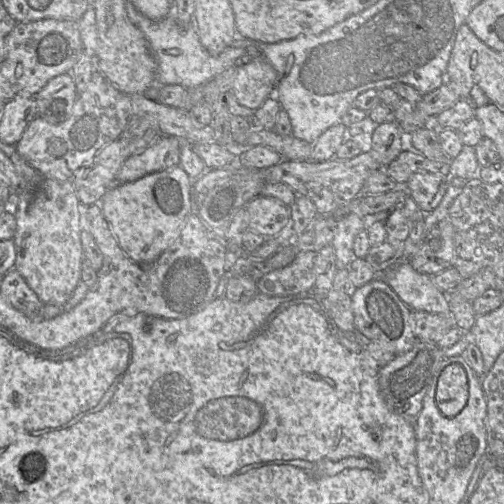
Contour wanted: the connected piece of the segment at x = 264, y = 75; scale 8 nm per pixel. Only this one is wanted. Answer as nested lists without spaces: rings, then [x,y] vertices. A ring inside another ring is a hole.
[[[261,56],[237,68],[232,91],[240,105],[256,110],[266,99],[275,97],[277,84],[277,71]]]

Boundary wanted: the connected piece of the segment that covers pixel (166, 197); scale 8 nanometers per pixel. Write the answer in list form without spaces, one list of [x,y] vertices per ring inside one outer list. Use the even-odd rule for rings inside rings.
[[[176,165],[135,181],[115,184],[100,200],[105,219],[130,260],[145,266],[156,260],[179,236],[193,209],[193,180]]]

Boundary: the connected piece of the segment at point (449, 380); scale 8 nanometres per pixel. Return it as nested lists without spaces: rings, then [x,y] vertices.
[[[460,364],[447,366],[437,380],[435,401],[438,410],[447,417],[457,415],[467,404],[469,385],[466,371]]]

